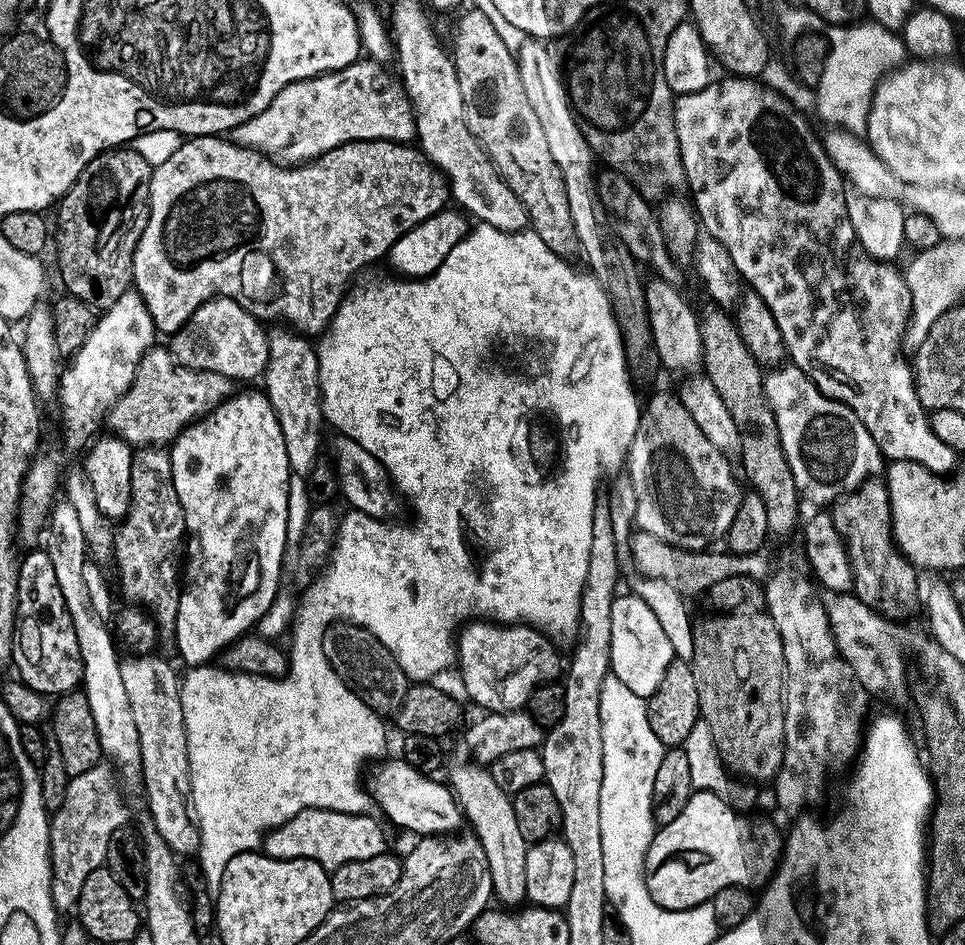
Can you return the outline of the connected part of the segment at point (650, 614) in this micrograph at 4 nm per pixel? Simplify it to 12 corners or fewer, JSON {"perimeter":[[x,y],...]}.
{"perimeter":[[635,594],[610,610],[610,672],[650,697],[673,659]]}

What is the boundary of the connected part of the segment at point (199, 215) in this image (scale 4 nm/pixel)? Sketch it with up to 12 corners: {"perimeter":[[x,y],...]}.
{"perimeter":[[223,135],[153,167],[132,284],[301,334],[444,210],[408,142],[285,166]]}

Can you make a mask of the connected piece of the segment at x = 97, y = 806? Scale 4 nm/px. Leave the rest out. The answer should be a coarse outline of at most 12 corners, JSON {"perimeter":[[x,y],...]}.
{"perimeter":[[113,769],[69,779],[51,813],[52,901],[75,909],[129,823]]}

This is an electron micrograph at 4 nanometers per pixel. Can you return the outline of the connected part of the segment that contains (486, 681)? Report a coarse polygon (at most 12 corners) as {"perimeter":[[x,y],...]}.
{"perimeter":[[519,622],[465,623],[457,665],[489,713],[523,709],[561,675],[555,644]]}

